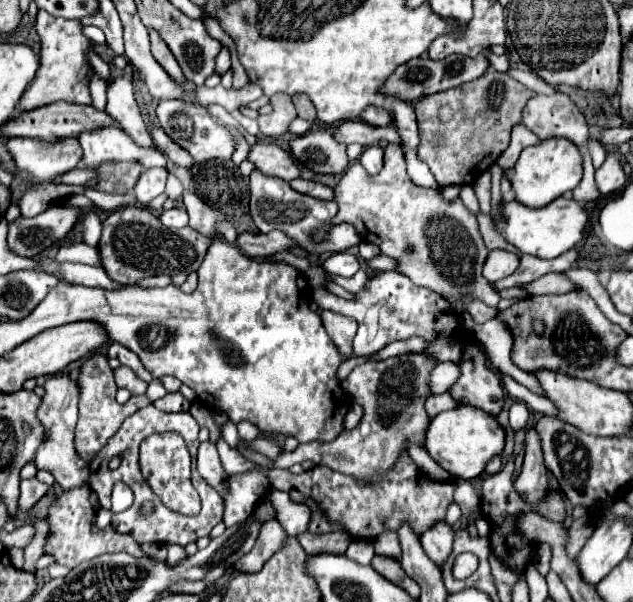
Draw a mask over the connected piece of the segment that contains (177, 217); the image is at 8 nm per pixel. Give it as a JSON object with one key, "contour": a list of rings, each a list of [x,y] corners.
{"contour":[[[170,208],[164,210],[160,216],[160,222],[168,228],[182,228],[188,226],[188,212],[184,208]]]}

